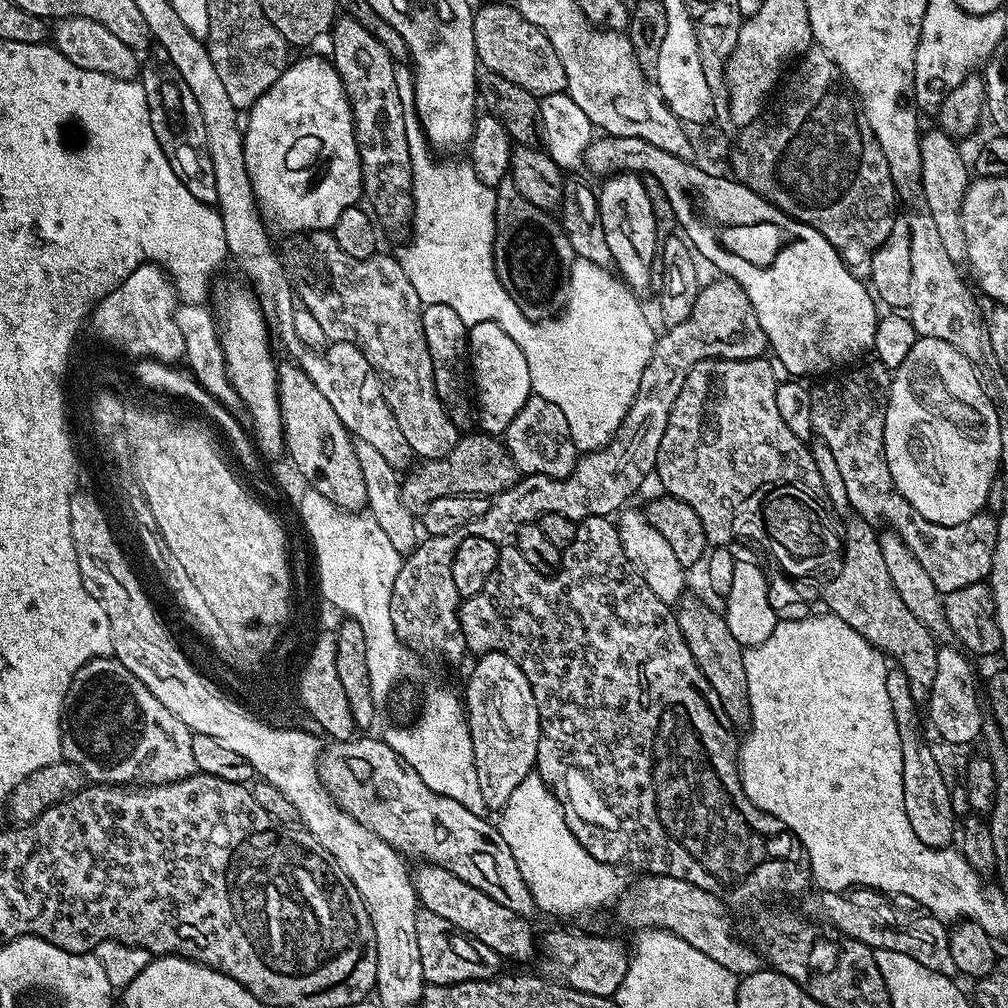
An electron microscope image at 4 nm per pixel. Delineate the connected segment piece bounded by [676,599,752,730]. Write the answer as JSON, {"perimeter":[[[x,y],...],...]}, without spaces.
{"perimeter":[[[687,600],[679,605],[676,612],[676,621],[682,630],[682,638],[686,638],[686,646],[690,646],[690,654],[694,654],[694,662],[698,662],[698,670],[702,670],[714,694],[718,694],[718,702],[722,702],[722,710],[726,710],[733,729],[747,729],[752,723],[752,711],[750,690],[746,682],[744,648],[730,634],[723,615],[717,609],[715,612],[714,609],[707,608],[700,600]]]}

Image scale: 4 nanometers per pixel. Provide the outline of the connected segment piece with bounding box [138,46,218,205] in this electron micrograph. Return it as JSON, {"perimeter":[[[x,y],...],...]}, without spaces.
{"perimeter":[[[156,46],[147,53],[138,79],[142,90],[146,90],[146,106],[150,110],[154,138],[158,138],[158,146],[162,146],[182,186],[186,186],[186,190],[190,190],[190,194],[204,204],[215,205],[218,185],[214,180],[214,166],[210,162],[206,125],[202,122],[202,110],[198,110],[194,94],[190,94],[190,86],[186,86],[186,78],[182,78],[182,74],[178,74],[178,66],[170,62],[170,54]]]}

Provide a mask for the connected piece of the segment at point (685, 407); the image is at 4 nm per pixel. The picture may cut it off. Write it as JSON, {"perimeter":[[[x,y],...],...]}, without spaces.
{"perimeter":[[[767,359],[704,360],[698,362],[690,370],[690,374],[687,374],[681,393],[678,394],[677,401],[670,410],[670,422],[666,422],[666,434],[662,434],[662,446],[658,446],[654,476],[655,479],[660,479],[660,484],[664,487],[661,489],[667,495],[672,496],[675,500],[686,502],[686,506],[690,506],[690,510],[694,510],[694,514],[698,514],[698,518],[702,518],[702,530],[706,530],[709,545],[728,546],[733,543],[728,537],[728,520],[732,520],[732,504],[736,504],[736,500],[732,500],[732,496],[736,496],[736,492],[732,492],[732,488],[750,488],[750,480],[792,480],[792,478],[798,478],[798,474],[808,476],[808,474],[812,474],[813,467],[814,470],[822,470],[817,457],[812,456],[811,450],[808,449],[809,445],[798,439],[790,430],[790,426],[786,426],[786,422],[782,422],[782,414],[778,414],[777,399],[775,398],[776,386],[774,370],[770,370]]]}

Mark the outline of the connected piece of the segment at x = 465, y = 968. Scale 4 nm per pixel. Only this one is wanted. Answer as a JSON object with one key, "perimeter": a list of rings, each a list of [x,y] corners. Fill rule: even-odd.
{"perimeter":[[[423,910],[417,911],[416,934],[418,936],[418,958],[422,958],[422,974],[428,984],[457,984],[471,980],[491,980],[501,971],[502,957],[499,954],[490,950],[490,946],[480,944],[471,936],[466,936],[453,928],[450,922],[446,922],[446,918],[438,918],[438,914]]]}

